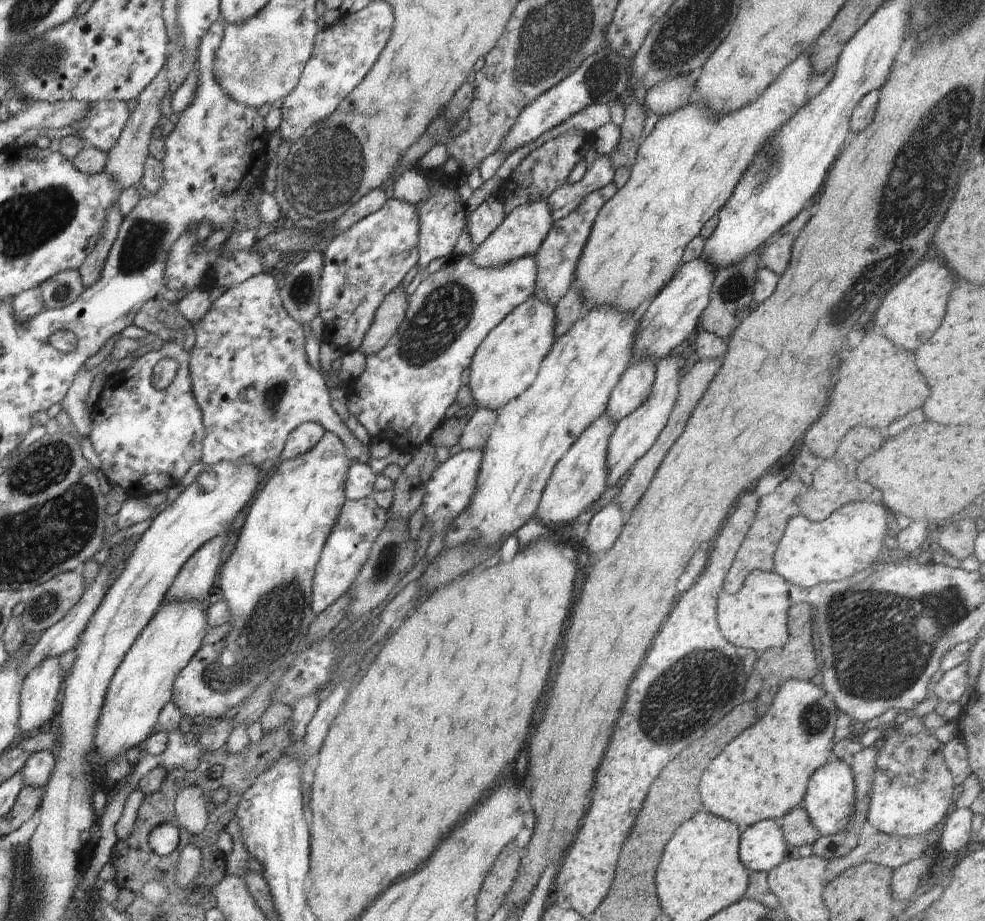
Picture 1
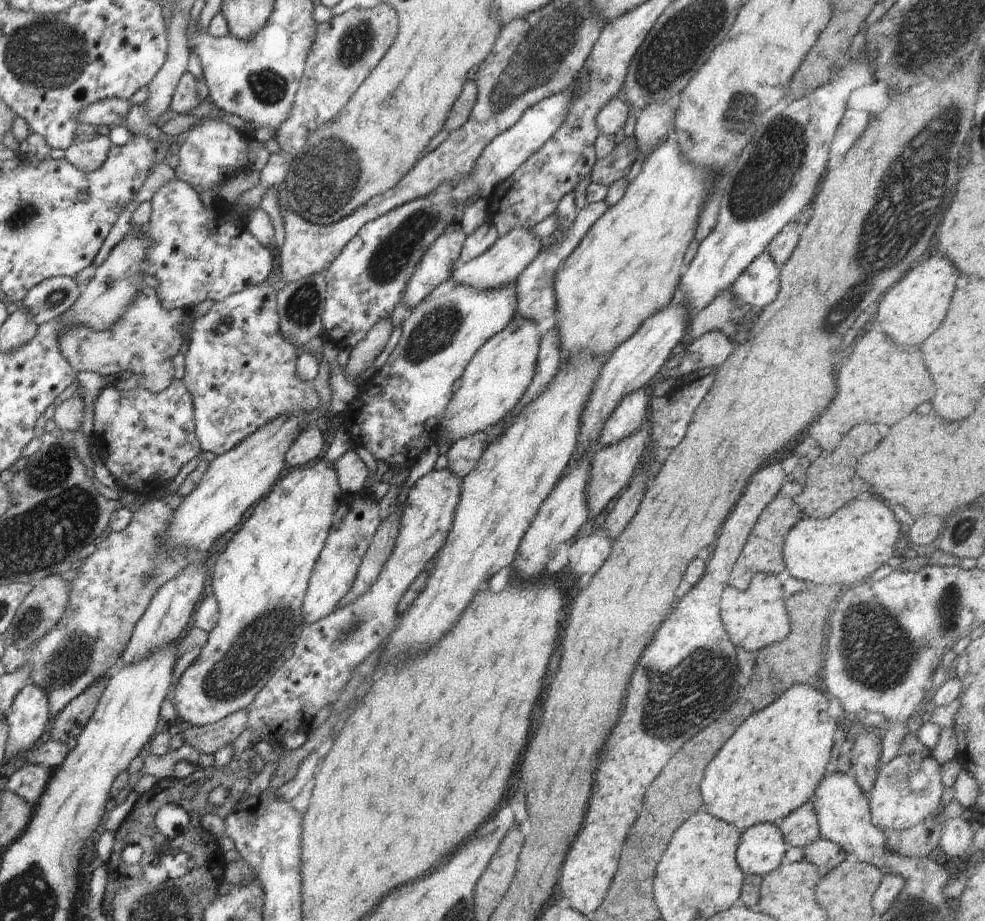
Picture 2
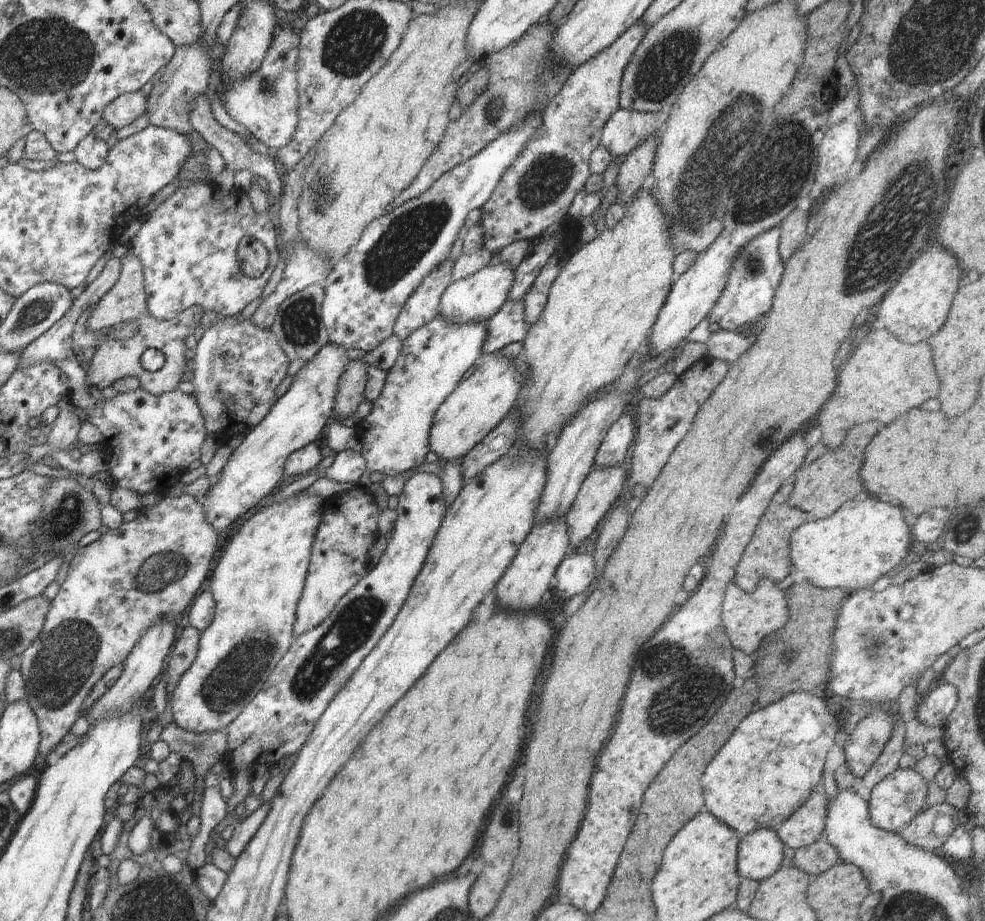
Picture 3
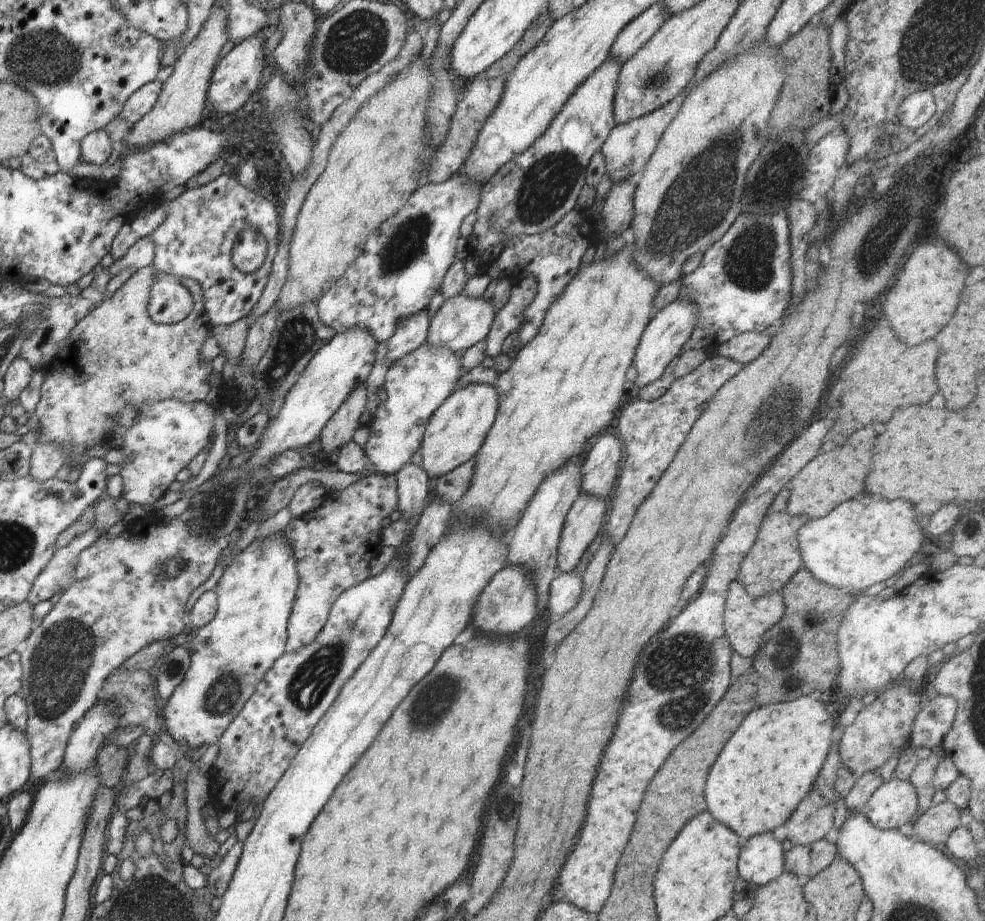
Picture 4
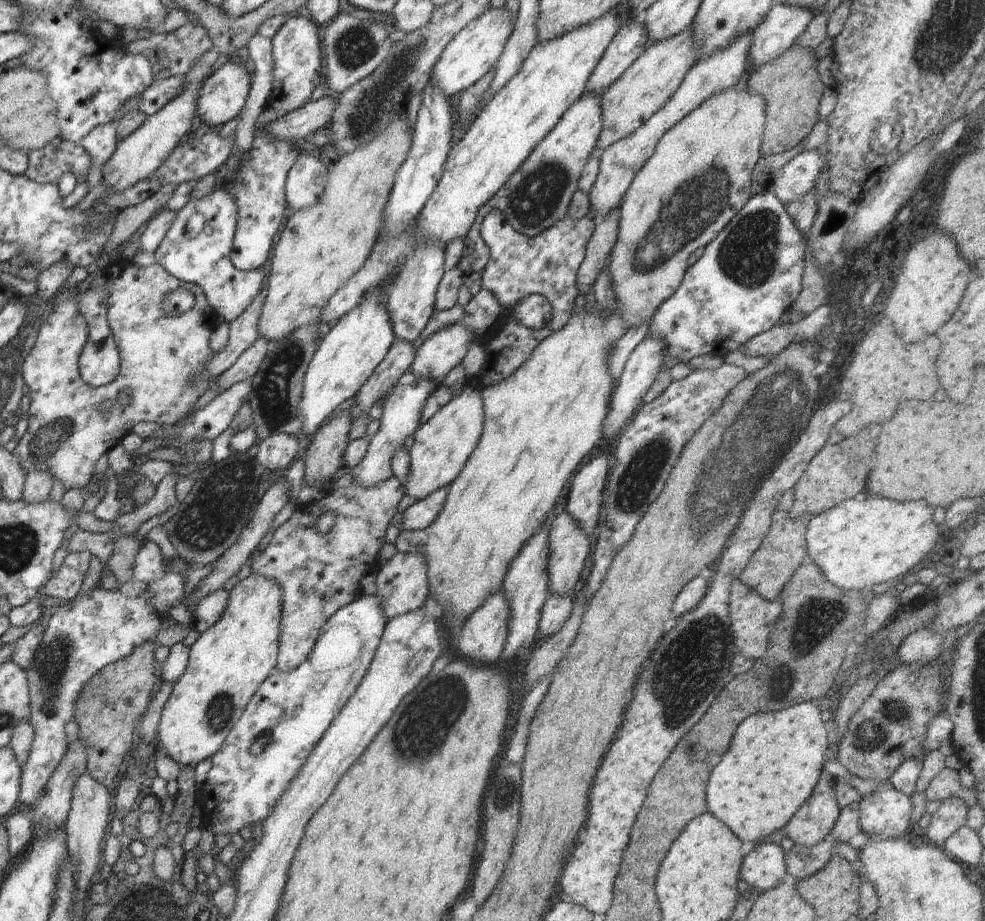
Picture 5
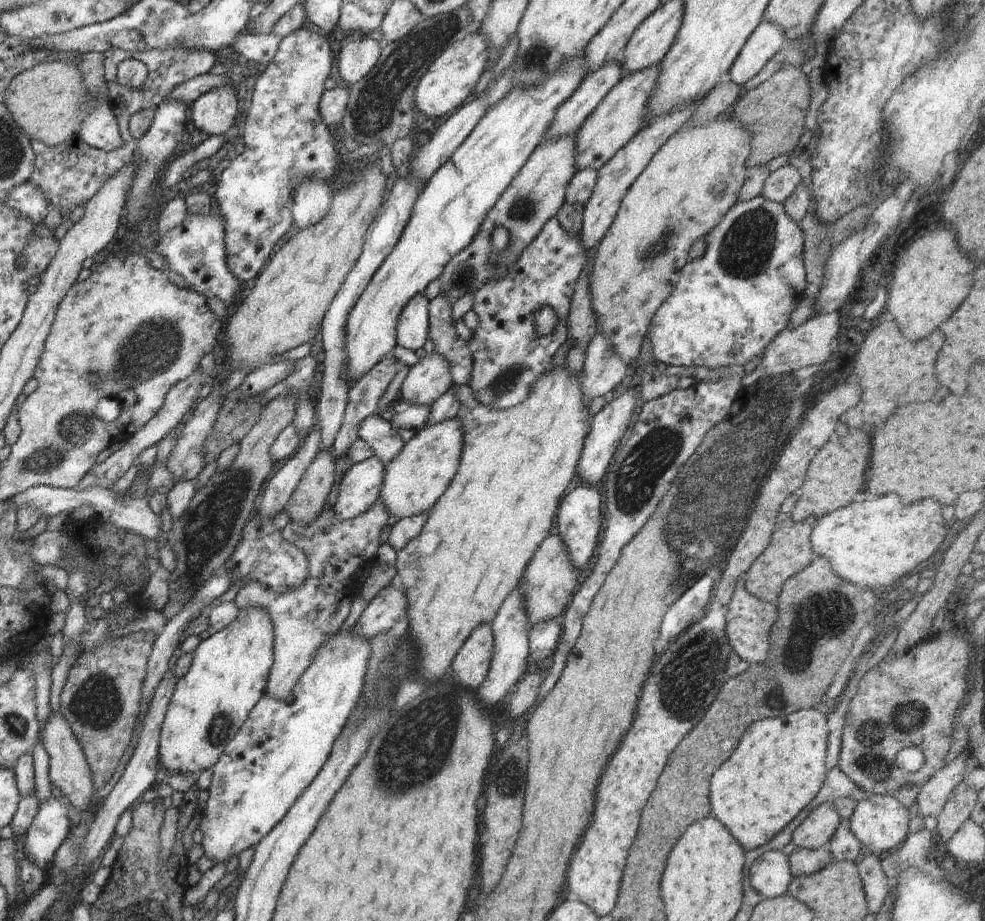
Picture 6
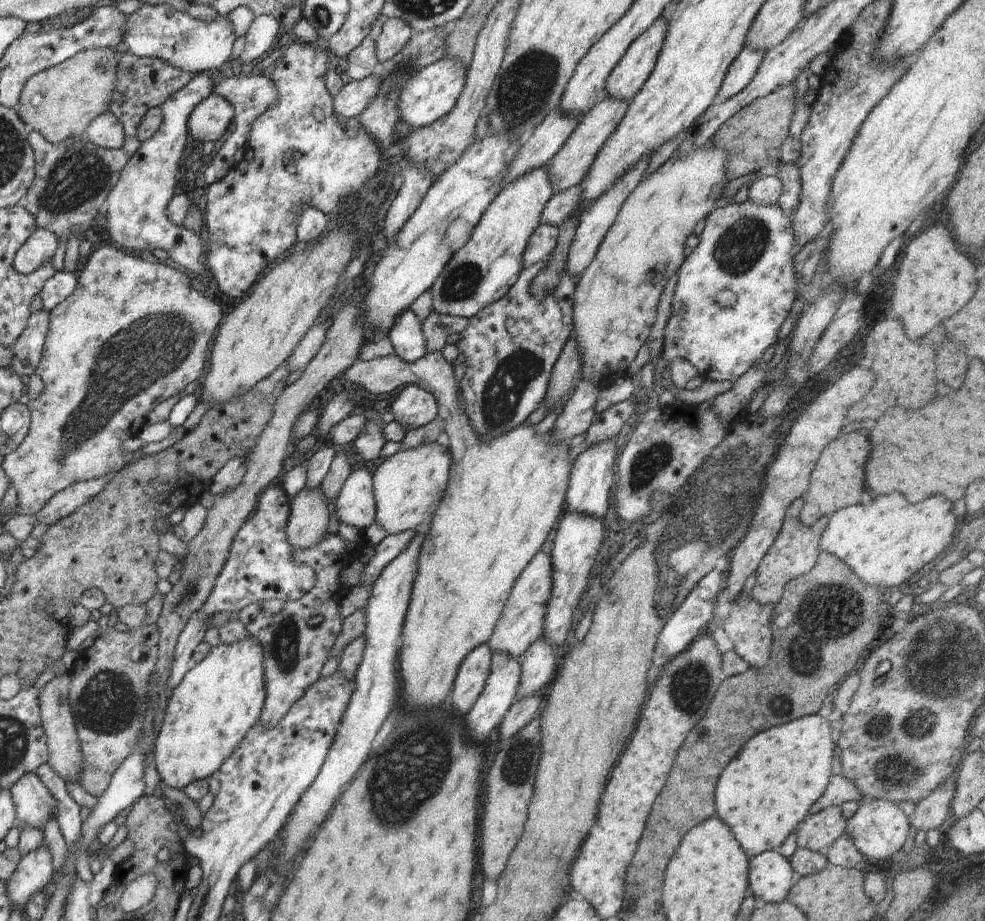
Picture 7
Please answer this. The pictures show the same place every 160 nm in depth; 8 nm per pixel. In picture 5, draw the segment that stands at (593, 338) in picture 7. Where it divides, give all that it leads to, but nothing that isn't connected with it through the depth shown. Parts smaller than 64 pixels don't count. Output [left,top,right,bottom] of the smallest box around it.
[607,84,768,328]

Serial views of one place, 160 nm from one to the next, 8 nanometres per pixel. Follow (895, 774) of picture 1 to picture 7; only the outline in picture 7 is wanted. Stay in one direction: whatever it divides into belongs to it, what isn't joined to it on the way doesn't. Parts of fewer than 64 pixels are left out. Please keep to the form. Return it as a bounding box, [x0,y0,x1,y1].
[845,799,909,862]

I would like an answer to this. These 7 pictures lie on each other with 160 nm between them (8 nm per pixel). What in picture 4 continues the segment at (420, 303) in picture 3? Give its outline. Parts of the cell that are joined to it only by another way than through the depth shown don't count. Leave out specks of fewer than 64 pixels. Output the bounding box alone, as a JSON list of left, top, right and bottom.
[386,308,429,367]

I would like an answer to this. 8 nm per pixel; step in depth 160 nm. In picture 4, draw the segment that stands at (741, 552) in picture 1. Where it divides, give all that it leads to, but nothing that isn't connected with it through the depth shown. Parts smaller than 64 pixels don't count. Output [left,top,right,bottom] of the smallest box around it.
[736,487,809,598]

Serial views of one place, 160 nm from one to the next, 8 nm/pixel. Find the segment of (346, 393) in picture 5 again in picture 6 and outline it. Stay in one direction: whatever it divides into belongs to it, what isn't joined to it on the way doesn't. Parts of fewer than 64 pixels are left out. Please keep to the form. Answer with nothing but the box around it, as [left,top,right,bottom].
[345,52,587,384]

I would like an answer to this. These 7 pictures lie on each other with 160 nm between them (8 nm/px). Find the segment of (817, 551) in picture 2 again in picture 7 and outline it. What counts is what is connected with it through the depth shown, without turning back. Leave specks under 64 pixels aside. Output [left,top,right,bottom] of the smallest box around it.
[820,492,956,588]

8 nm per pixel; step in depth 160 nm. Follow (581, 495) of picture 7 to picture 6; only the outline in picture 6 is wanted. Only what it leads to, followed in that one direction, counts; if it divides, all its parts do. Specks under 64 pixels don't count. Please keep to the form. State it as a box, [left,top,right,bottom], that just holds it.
[575,387,638,486]

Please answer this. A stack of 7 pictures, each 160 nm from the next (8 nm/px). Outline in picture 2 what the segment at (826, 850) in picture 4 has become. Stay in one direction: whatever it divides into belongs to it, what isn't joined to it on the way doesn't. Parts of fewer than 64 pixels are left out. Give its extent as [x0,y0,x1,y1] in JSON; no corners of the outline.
[803,838,849,877]

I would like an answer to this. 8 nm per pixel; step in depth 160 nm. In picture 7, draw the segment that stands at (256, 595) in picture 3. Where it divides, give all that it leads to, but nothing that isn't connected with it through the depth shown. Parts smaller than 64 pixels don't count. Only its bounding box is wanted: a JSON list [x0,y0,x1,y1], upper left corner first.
[154,636,266,790]

